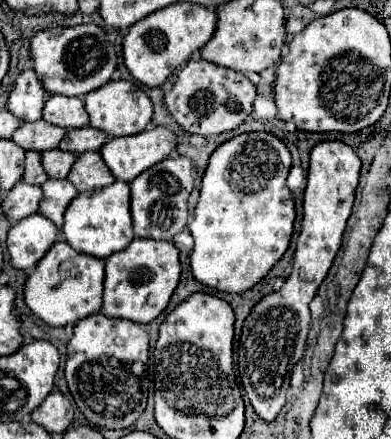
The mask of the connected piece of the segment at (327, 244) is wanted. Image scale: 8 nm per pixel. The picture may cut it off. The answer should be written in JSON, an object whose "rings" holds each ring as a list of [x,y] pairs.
{"rings":[[[321,142],[311,150],[311,164],[305,190],[305,216],[301,222],[301,234],[297,238],[297,254],[293,260],[293,274],[285,280],[283,288],[265,296],[243,322],[243,334],[239,340],[239,372],[243,388],[255,408],[265,420],[273,422],[279,410],[285,406],[289,380],[295,364],[303,358],[307,334],[311,328],[309,302],[317,294],[325,280],[345,232],[347,218],[351,216],[355,188],[359,182],[361,160],[343,142]]]}

